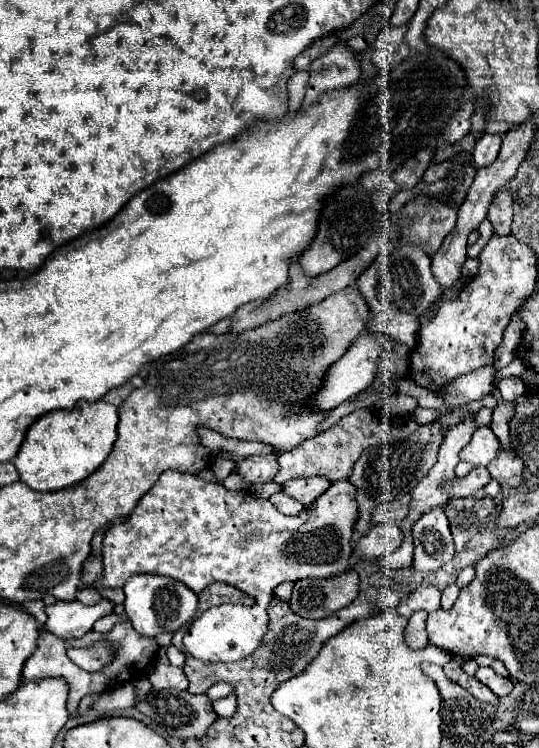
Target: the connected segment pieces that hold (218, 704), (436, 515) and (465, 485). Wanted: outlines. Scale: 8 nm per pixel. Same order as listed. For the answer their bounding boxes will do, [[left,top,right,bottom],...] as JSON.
[[214,695,236,717],[412,507,454,571],[442,467,492,497]]

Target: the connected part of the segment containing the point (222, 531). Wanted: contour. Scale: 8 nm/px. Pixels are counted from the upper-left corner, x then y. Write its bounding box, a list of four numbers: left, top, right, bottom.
[94,471,358,603]

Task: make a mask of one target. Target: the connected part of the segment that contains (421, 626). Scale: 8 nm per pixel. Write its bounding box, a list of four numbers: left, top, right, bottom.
[406,611,428,649]

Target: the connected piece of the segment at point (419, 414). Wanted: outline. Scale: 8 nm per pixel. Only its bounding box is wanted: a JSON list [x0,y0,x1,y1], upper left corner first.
[412,407,440,425]

